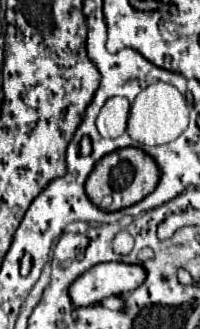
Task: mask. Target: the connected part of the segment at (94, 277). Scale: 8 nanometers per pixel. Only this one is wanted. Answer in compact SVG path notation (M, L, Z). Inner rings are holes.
M103 262L87 270L73 282L69 294L75 306L99 304L103 298L131 292L145 282L145 268L141 264Z

